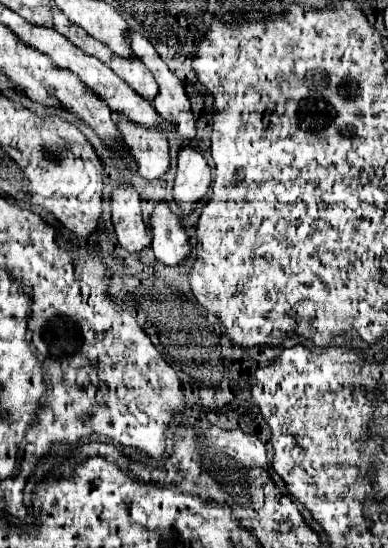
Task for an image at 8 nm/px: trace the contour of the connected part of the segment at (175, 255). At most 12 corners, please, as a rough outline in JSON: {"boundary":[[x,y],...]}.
{"boundary":[[155,202],[149,218],[157,260],[173,266],[189,254],[181,216]]}

